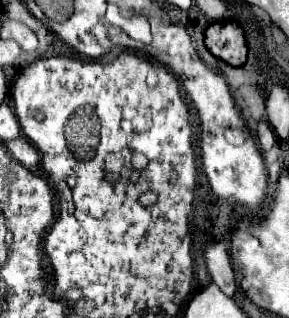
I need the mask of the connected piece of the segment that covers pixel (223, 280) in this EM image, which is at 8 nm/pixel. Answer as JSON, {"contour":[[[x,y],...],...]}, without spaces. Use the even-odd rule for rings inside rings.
{"contour":[[[208,243],[204,247],[204,259],[206,259],[206,267],[208,267],[208,273],[210,273],[212,281],[228,297],[232,297],[236,293],[236,277],[234,277],[230,257],[226,253],[226,247],[222,243]]]}

